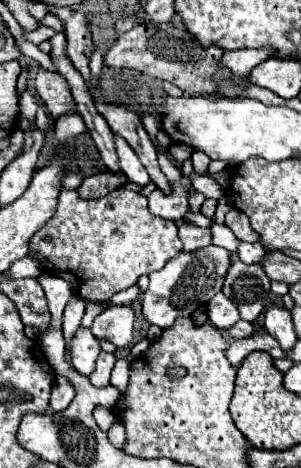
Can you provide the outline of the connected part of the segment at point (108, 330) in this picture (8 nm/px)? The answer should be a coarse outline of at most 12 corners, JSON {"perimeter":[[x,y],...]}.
{"perimeter":[[108,307],[90,329],[96,339],[126,347],[132,341],[132,307]]}

